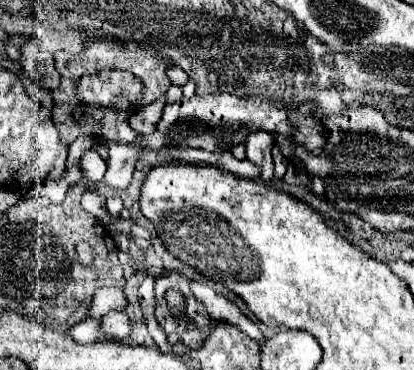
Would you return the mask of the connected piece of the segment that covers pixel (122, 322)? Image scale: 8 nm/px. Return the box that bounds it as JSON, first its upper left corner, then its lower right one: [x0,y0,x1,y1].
[99,310,131,340]

